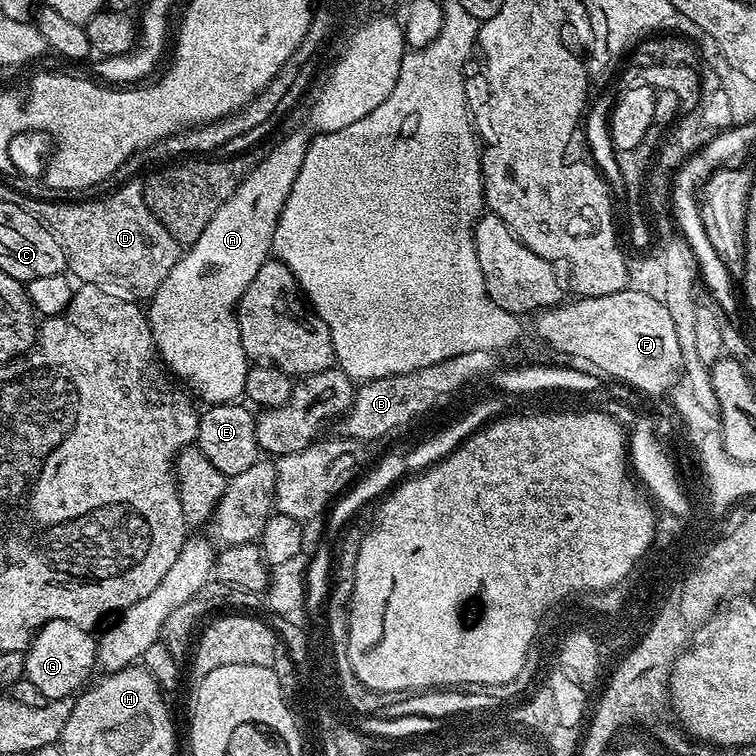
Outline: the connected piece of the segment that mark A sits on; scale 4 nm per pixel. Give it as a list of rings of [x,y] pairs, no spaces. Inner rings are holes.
[[[292,132],[285,140],[278,141],[265,156],[261,155],[238,190],[234,190],[234,194],[230,194],[230,198],[218,206],[214,219],[208,224],[208,232],[200,238],[200,244],[195,244],[194,250],[166,274],[165,280],[147,301],[148,325],[159,359],[166,365],[167,371],[181,385],[186,386],[189,393],[197,397],[200,395],[205,405],[231,404],[244,395],[250,361],[240,342],[239,324],[236,321],[237,304],[251,280],[258,274],[260,265],[269,259],[272,235],[282,214],[282,206],[292,189],[293,180],[302,166],[308,141],[307,135]]]

